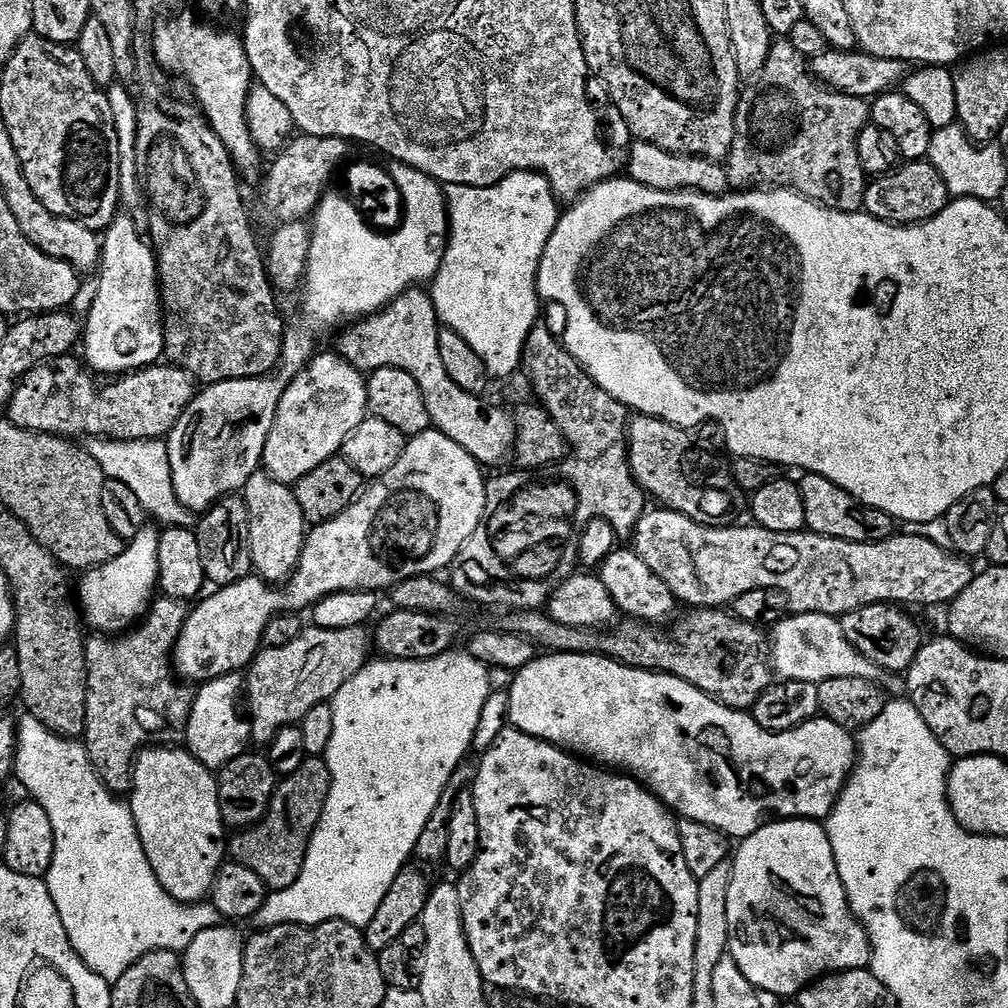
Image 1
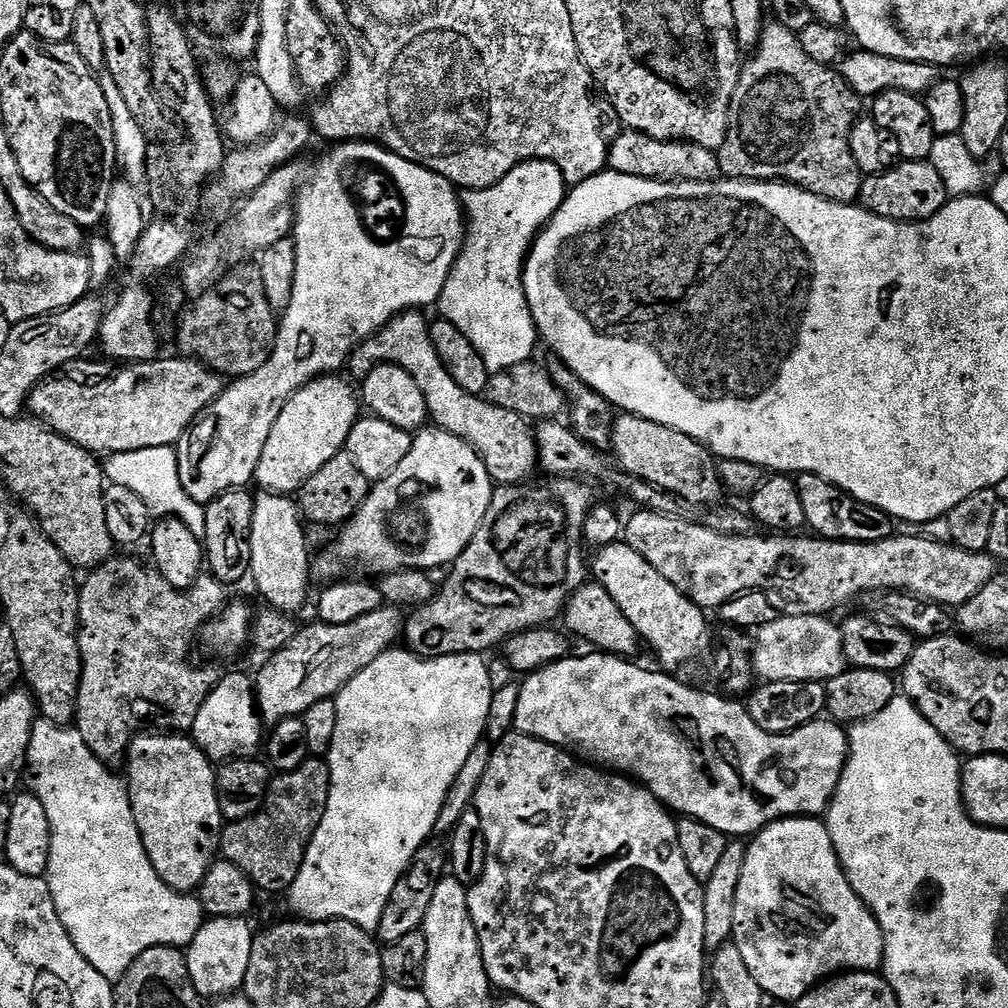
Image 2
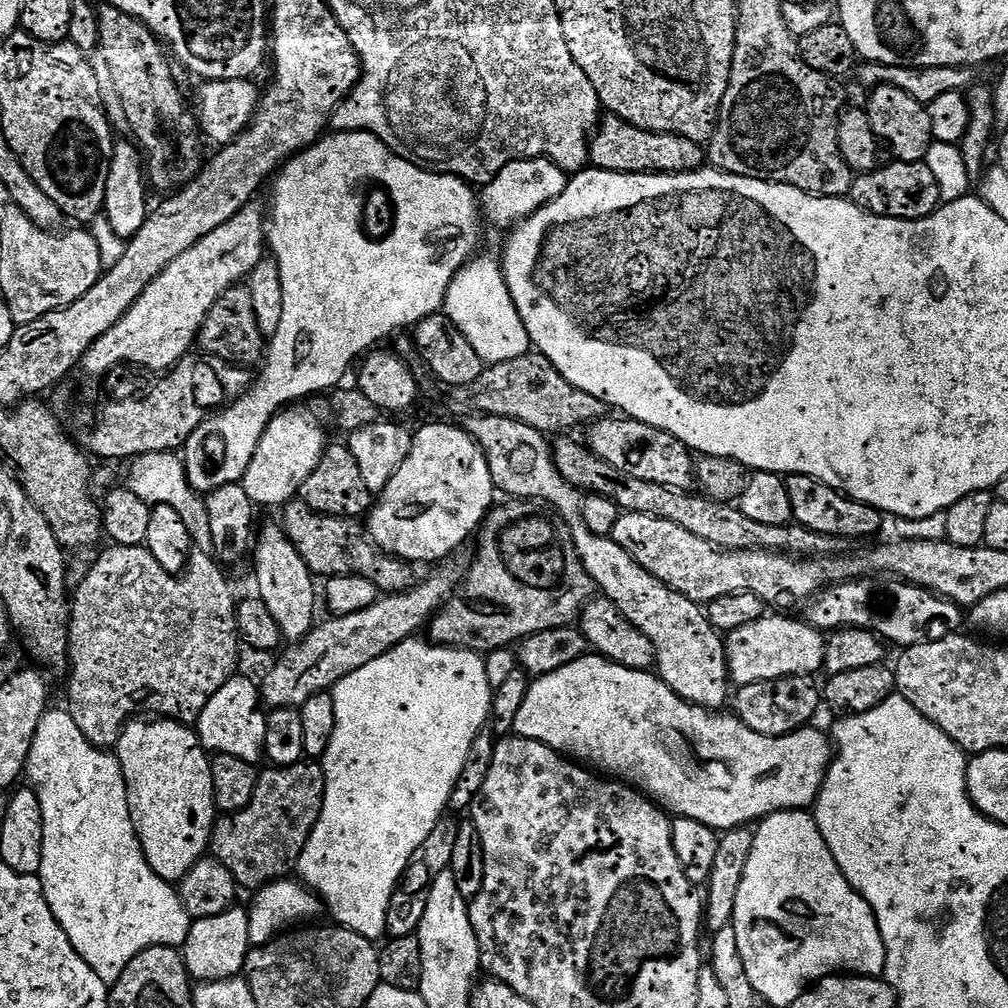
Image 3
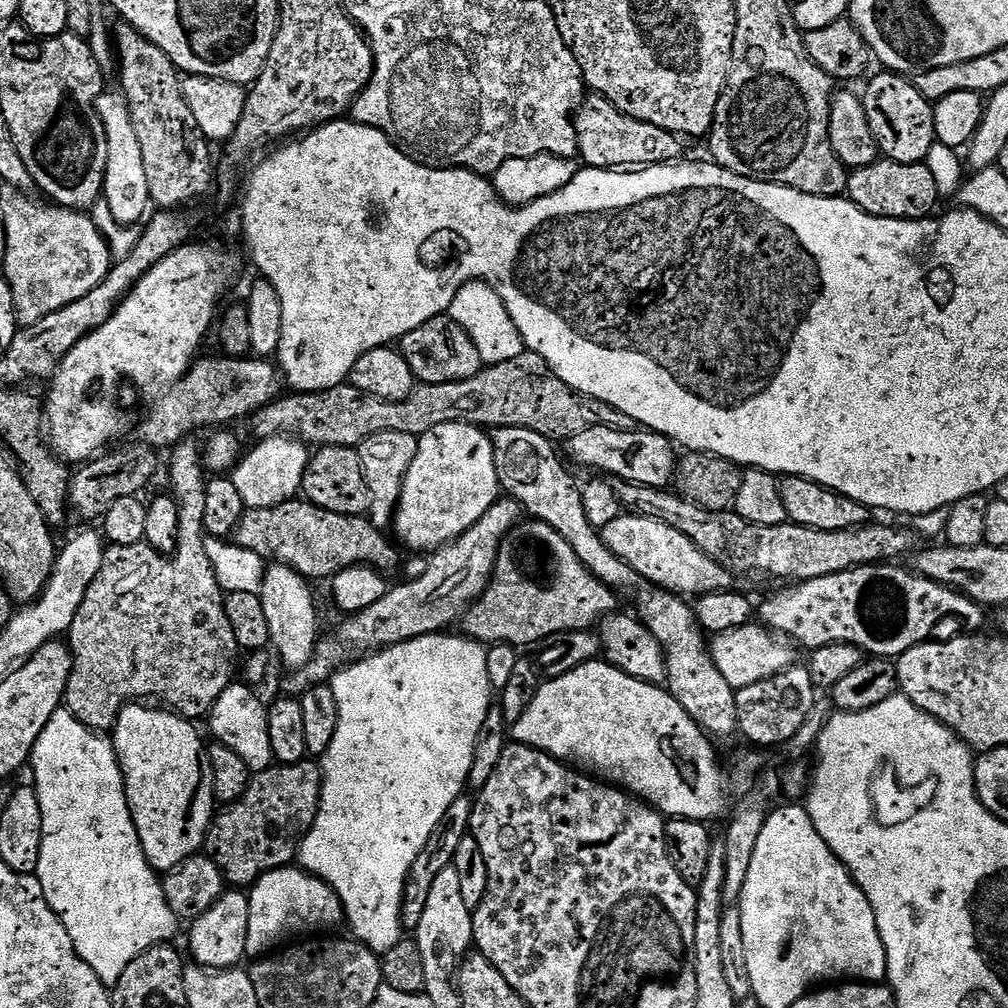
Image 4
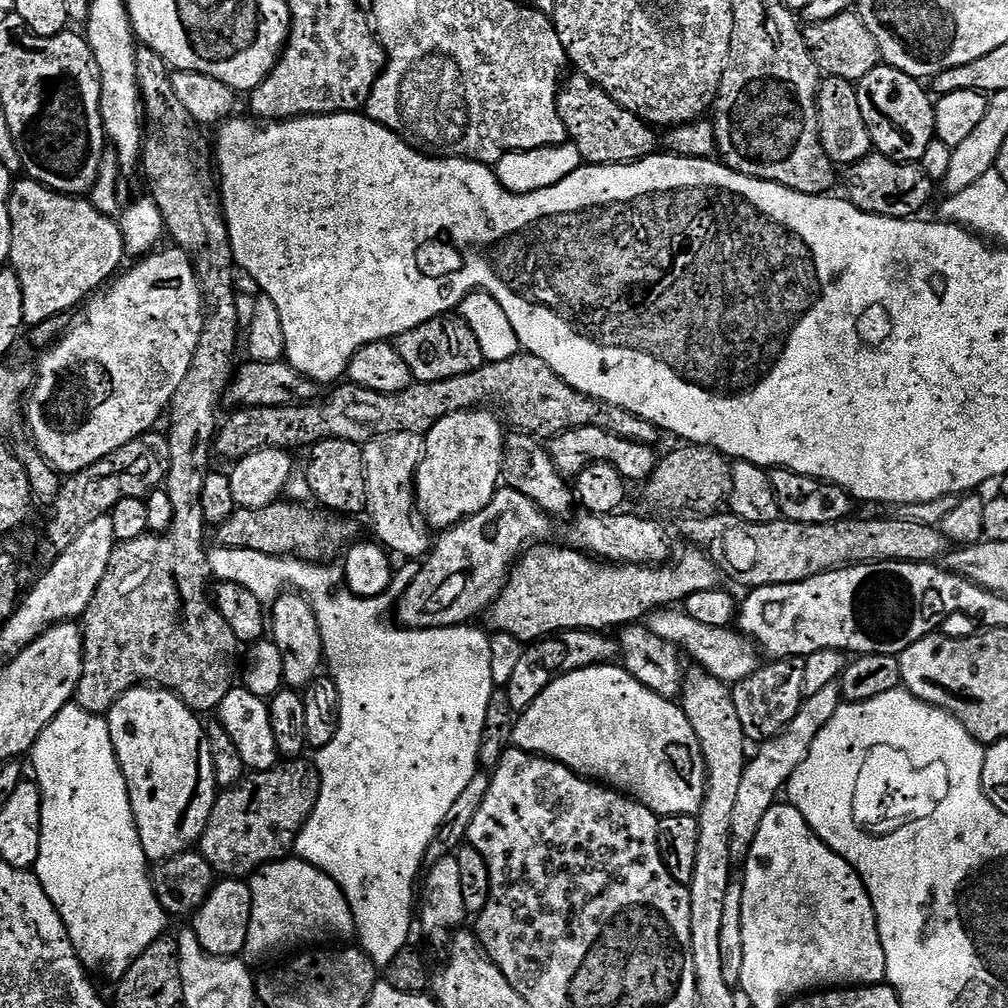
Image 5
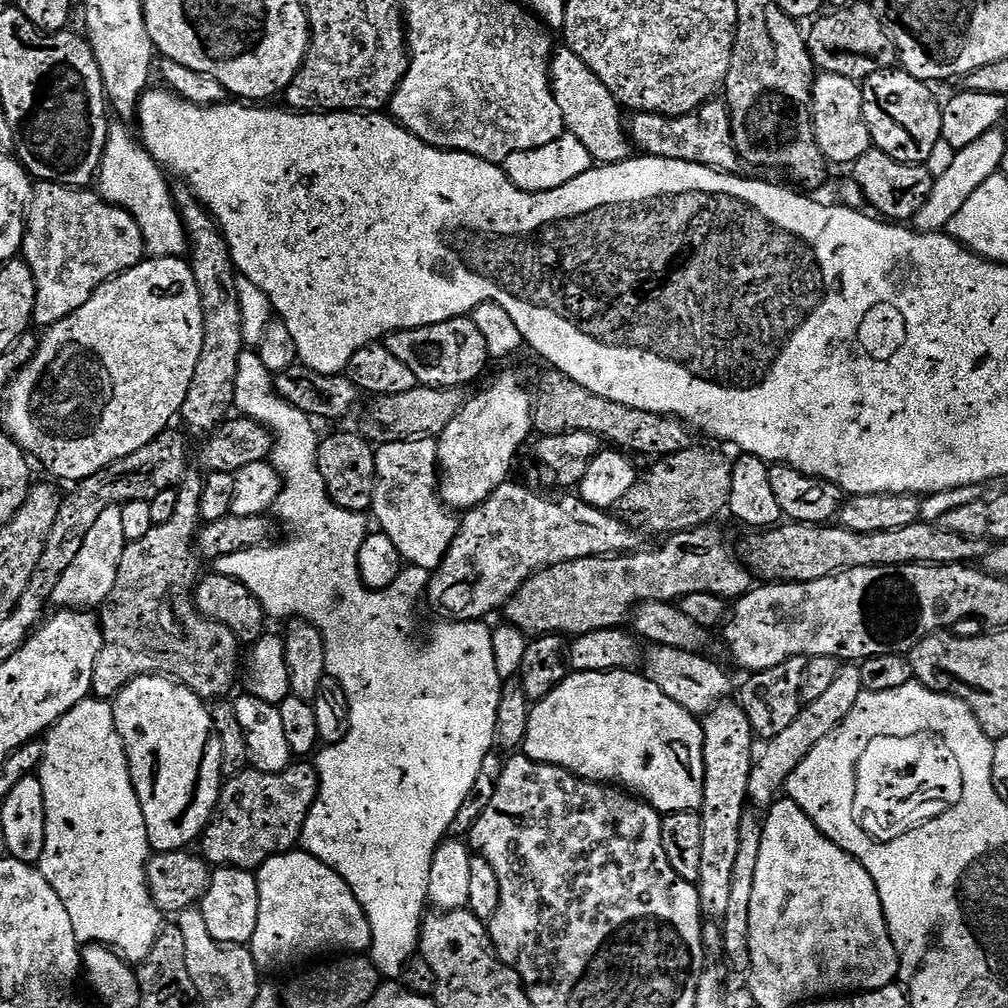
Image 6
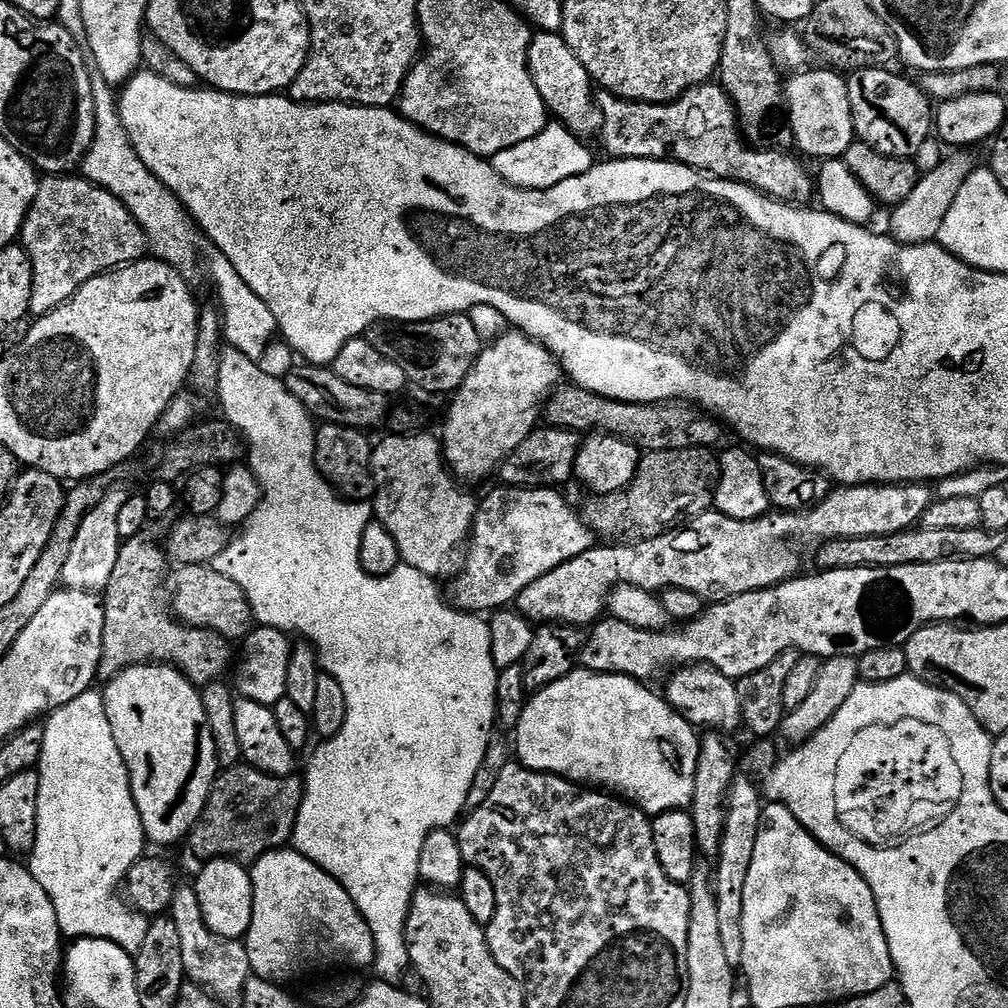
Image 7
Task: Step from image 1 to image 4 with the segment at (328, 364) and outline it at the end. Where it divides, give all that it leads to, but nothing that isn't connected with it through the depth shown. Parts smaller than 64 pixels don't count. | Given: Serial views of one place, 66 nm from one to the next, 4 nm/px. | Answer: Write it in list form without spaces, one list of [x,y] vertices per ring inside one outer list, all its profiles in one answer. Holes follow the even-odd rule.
[[[278,435],[259,441],[255,446],[257,448],[249,456],[247,453],[230,472],[230,479],[238,486],[238,494],[242,494],[245,509],[278,506],[293,499],[304,486],[310,459],[309,445],[291,436]]]

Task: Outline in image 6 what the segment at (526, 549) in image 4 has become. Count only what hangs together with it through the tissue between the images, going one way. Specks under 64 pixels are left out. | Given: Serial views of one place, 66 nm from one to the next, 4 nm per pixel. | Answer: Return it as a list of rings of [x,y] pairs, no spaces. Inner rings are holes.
[[[716,526],[671,533],[665,539],[668,541],[653,552],[591,556],[542,568],[509,598],[507,623],[532,638],[549,634],[575,638],[594,630],[621,627],[637,604],[655,600],[679,602],[686,594],[695,592],[739,598],[753,587],[753,577],[739,559],[728,557],[723,534],[712,527]]]

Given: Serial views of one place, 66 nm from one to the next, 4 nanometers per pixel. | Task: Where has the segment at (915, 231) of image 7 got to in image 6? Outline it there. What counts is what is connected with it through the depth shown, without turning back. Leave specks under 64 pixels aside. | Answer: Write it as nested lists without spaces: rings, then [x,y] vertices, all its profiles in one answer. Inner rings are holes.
[[[999,127],[989,129],[970,146],[959,149],[956,156],[944,168],[944,173],[933,179],[930,194],[925,198],[924,204],[916,211],[914,228],[918,232],[938,232],[947,229],[949,221],[954,214],[966,204],[966,198],[986,182],[986,178],[997,175],[1001,171],[1000,163],[1004,160],[1004,136]]]

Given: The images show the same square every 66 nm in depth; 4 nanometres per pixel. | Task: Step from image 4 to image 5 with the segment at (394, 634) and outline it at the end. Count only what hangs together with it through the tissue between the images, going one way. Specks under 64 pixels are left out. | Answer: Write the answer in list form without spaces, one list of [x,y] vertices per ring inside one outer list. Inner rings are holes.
[[[504,486],[496,491],[494,498],[478,514],[468,517],[460,524],[441,531],[440,541],[431,545],[423,561],[424,569],[399,593],[394,616],[405,628],[459,628],[467,625],[479,612],[487,613],[498,599],[508,576],[517,560],[529,546],[548,542],[552,537],[552,524],[547,512],[541,510],[526,494]]]

